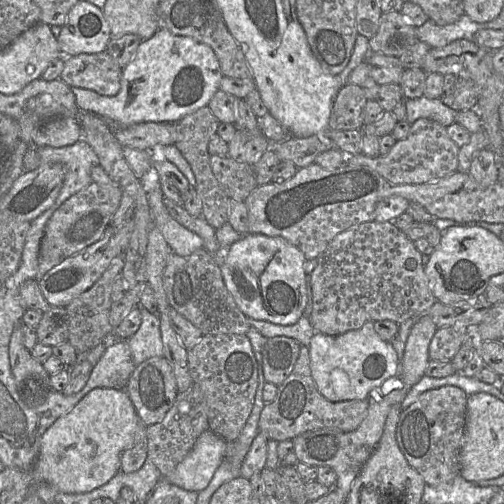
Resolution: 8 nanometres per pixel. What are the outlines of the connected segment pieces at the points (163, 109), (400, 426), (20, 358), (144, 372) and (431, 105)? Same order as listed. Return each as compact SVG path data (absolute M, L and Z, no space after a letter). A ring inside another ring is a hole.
M164 28L141 41L135 56L121 74L120 91L115 96L71 87L79 112L94 113L116 126L178 122L199 108L208 106L223 77L219 60L210 46L191 37L174 35Z
M444 386L422 393L418 399L400 412L396 426L396 441L408 464L423 478L426 485L448 483L460 476L459 451L461 448L468 395L455 386Z
M16 325L9 342L9 360L16 388L22 400L29 407L41 405L49 392L50 375L42 363L32 357L23 343L20 325Z
M151 357L136 365L125 391L145 426L161 422L178 394L171 364L164 357Z
M422 96L406 100L406 117L403 121L413 124L420 118L427 118L448 127L455 123L457 113L440 99Z

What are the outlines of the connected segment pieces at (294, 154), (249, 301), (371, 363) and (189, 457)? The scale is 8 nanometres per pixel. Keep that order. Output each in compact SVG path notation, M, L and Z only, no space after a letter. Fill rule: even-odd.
M329 131L307 138L287 137L272 146L280 160L290 161L298 169L313 163L320 153L333 148Z
M252 233L243 235L224 251L220 269L227 290L246 317L290 325L302 316L307 302L303 269L306 260L286 239Z
M366 322L362 328L352 330L338 336L315 333L307 345L310 356L311 375L318 391L330 402L365 400L373 389L380 388L383 383L393 377L398 377L400 362L396 351L390 342L382 340L374 330L374 322Z
M206 430L166 479L186 491L202 491L226 458L228 445L225 439Z

